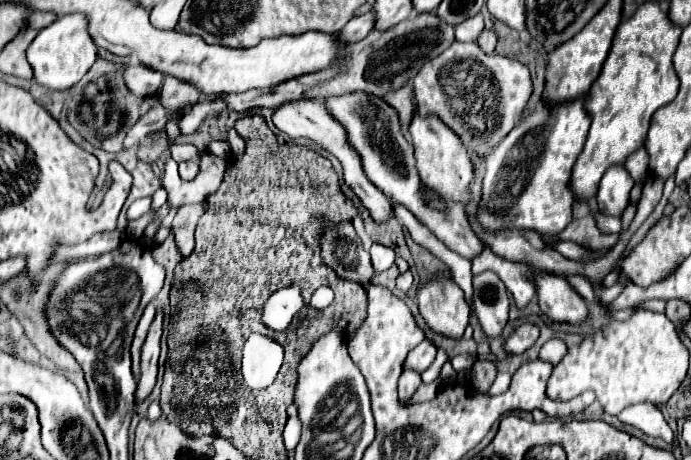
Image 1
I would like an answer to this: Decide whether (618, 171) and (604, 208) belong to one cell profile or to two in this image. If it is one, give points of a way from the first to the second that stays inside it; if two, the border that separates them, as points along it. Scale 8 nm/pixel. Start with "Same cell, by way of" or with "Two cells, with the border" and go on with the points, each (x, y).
Same cell, by way of (616, 204)

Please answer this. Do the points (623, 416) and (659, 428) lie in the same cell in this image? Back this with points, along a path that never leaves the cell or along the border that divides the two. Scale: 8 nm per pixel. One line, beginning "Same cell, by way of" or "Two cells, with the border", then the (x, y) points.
Same cell, by way of (641, 416)

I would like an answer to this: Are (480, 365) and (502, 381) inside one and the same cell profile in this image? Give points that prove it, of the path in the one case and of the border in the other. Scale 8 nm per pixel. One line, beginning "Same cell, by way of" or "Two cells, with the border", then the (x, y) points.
Two cells, with the border (486, 393), (494, 383), (497, 373), (499, 371)

